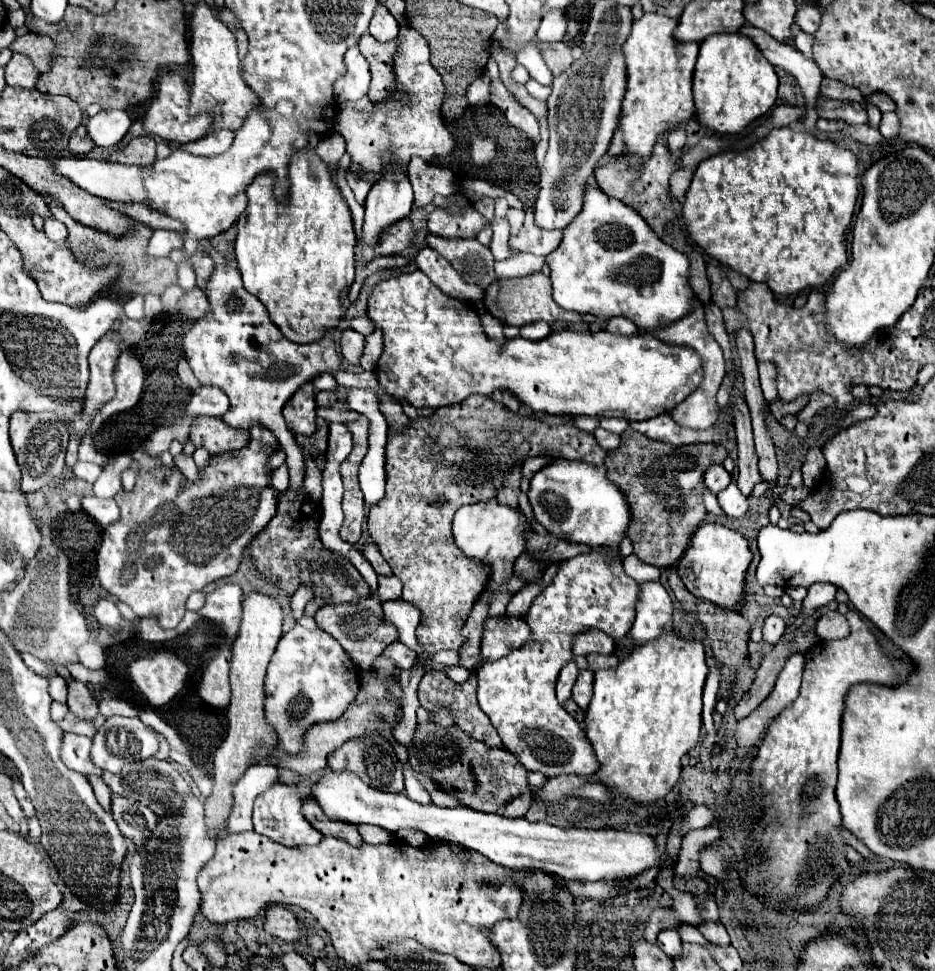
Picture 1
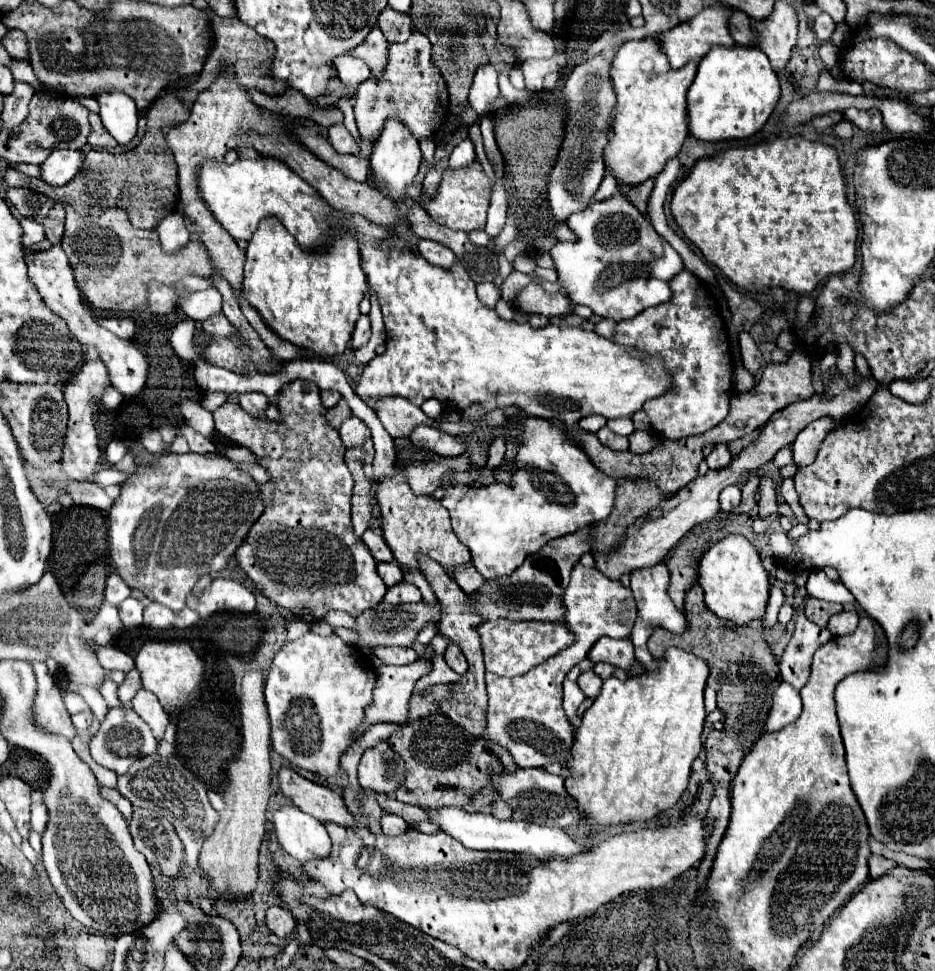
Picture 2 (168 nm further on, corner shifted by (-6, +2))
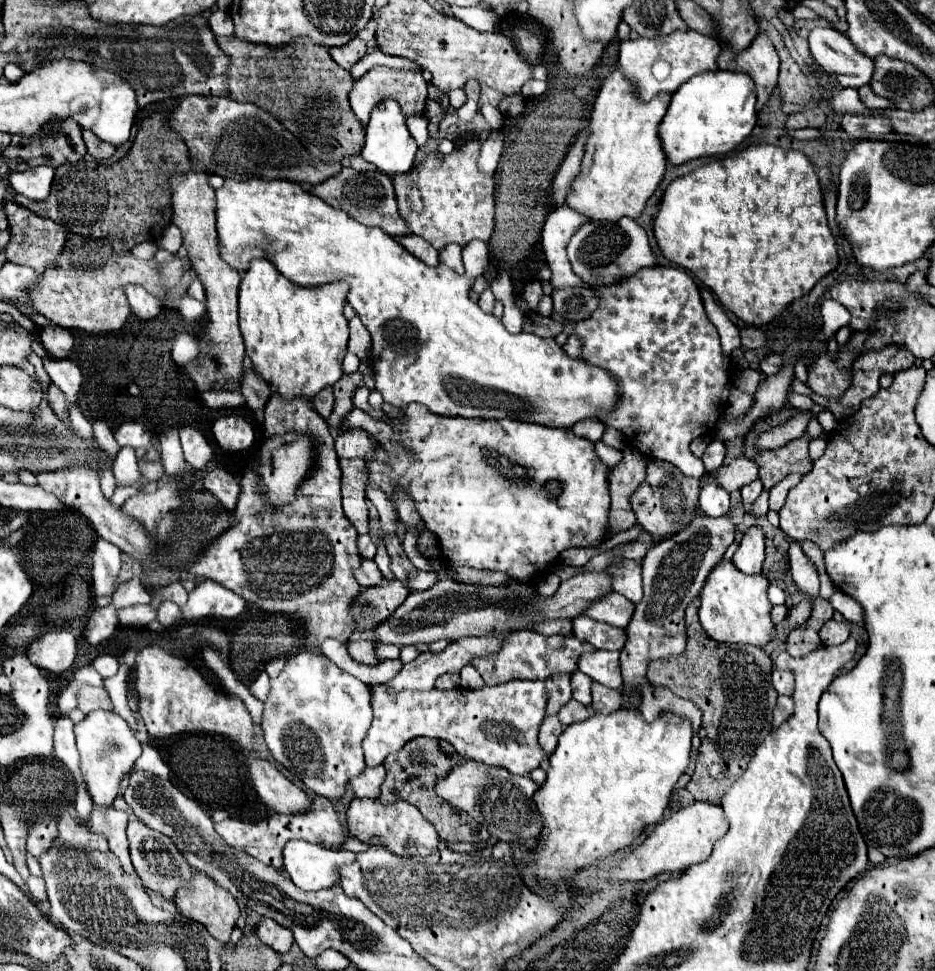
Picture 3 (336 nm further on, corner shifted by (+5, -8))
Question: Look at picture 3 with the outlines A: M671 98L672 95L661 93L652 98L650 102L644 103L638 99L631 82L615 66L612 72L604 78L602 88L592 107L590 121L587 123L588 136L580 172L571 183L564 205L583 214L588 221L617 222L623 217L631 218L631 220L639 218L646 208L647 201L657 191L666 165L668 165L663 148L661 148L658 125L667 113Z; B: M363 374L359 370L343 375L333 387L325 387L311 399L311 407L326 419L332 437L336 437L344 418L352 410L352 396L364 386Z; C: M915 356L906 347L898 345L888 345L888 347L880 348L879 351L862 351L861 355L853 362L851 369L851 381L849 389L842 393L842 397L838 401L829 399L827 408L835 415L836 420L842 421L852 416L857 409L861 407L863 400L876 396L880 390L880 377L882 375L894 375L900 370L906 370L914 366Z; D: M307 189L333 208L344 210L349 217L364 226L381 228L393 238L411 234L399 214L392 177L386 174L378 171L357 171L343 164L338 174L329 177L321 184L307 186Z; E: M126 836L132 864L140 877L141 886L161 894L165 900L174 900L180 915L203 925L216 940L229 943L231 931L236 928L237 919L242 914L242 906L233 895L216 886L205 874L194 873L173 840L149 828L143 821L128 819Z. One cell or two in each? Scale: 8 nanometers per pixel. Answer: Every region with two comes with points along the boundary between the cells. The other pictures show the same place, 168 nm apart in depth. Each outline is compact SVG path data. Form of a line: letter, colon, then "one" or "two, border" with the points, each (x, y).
A: one
B: two, border (332, 387), (333, 409), (326, 419)
C: one
D: one
E: two, border (194, 873), (191, 884), (180, 888), (174, 894), (174, 899)

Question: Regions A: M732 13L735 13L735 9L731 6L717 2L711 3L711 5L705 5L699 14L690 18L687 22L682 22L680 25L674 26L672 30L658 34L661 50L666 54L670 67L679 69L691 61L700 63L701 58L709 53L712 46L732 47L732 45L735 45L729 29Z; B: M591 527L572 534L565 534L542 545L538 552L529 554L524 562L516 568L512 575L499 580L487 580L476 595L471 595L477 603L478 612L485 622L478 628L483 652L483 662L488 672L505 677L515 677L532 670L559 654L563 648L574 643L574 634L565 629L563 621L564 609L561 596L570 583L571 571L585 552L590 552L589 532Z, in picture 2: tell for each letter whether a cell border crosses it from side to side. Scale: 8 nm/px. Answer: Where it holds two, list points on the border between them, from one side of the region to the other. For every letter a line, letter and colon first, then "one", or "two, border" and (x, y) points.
A: one
B: two, border (485, 621), (507, 617), (512, 620), (561, 622)

